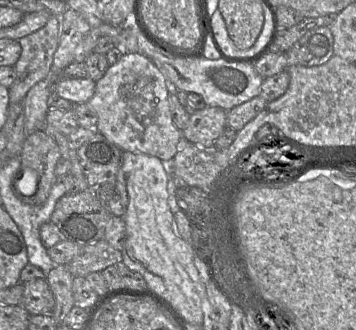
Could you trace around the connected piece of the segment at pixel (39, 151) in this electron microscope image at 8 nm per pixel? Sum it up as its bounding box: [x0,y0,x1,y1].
[17,130,60,205]

